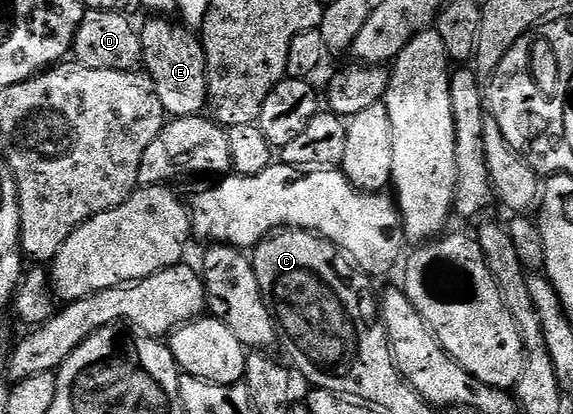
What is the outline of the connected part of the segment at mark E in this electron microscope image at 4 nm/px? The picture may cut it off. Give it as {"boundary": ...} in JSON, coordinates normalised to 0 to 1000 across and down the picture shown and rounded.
{"boundary":[[[262,43],[257,51],[244,68],[246,162],[265,188],[265,198],[272,198],[272,227],[279,227],[279,249],[291,283],[347,278],[363,251],[360,123],[351,94],[330,65],[316,56],[302,58],[302,46]]]}

